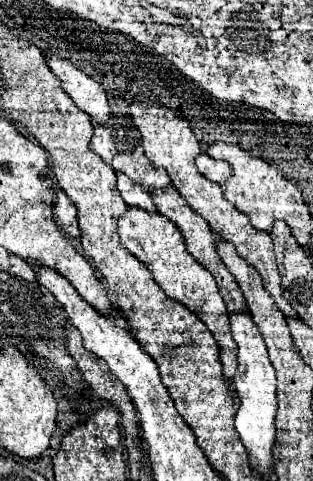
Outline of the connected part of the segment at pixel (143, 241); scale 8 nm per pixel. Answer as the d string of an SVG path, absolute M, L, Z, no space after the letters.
M128 207L128 211L124 215L120 215L120 219L118 219L118 233L120 233L122 245L132 255L136 255L140 261L144 261L144 265L150 269L150 273L154 275L158 285L164 289L164 293L170 299L192 309L192 313L206 323L206 327L218 339L220 357L222 357L222 365L224 365L224 377L230 379L236 373L236 353L238 351L236 351L236 341L232 339L232 333L230 333L228 311L218 293L216 281L212 279L212 273L206 271L206 267L202 267L188 253L188 249L184 245L184 237L180 235L180 229L168 217L164 217L160 213L148 213L140 207Z

